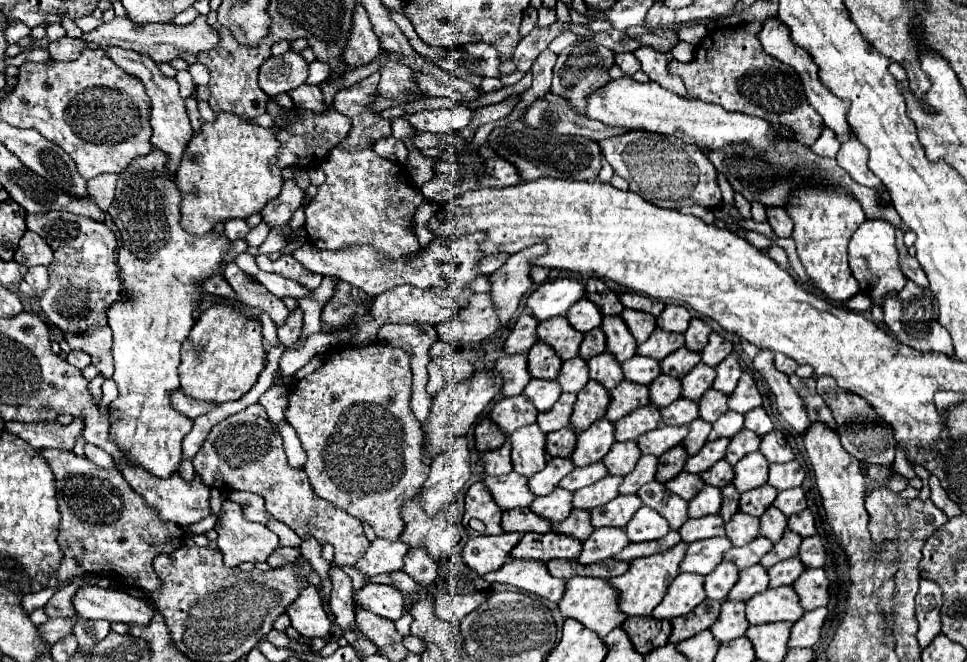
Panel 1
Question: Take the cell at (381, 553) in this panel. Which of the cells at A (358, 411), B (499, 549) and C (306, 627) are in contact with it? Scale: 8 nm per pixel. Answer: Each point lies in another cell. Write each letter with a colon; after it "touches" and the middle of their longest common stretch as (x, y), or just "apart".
A: touches (387, 539)
B: apart
C: apart

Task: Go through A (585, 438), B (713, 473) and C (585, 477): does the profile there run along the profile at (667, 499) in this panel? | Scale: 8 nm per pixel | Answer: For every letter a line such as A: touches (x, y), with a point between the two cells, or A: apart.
A: apart
B: apart
C: apart

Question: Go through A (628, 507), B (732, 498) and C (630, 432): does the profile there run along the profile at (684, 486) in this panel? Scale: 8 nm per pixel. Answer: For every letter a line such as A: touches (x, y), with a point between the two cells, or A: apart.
A: apart
B: apart
C: apart

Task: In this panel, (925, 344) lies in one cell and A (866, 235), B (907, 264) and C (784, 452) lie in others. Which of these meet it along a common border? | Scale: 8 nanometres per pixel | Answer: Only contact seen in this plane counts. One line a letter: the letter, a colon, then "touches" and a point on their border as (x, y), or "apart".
A: touches (894, 294)
B: touches (916, 284)
C: apart

